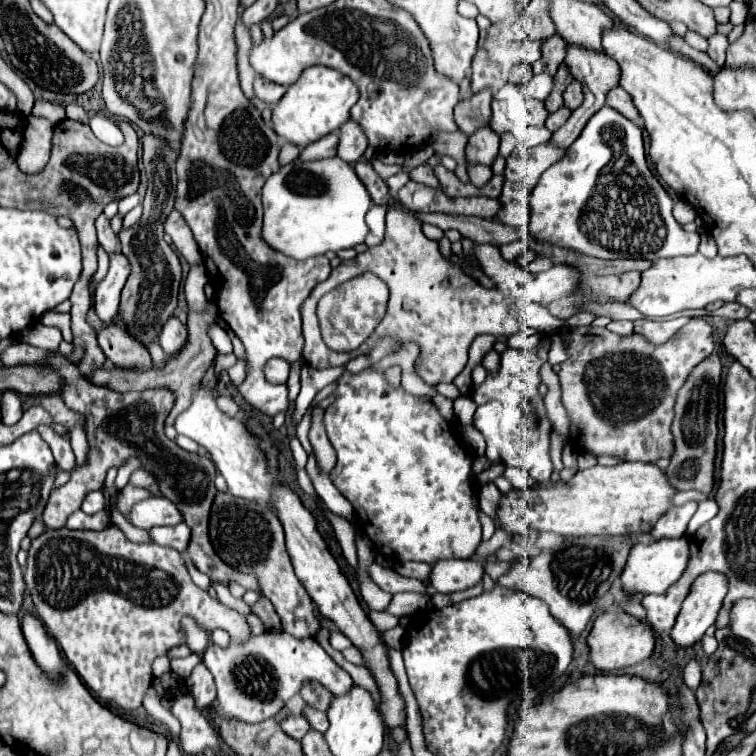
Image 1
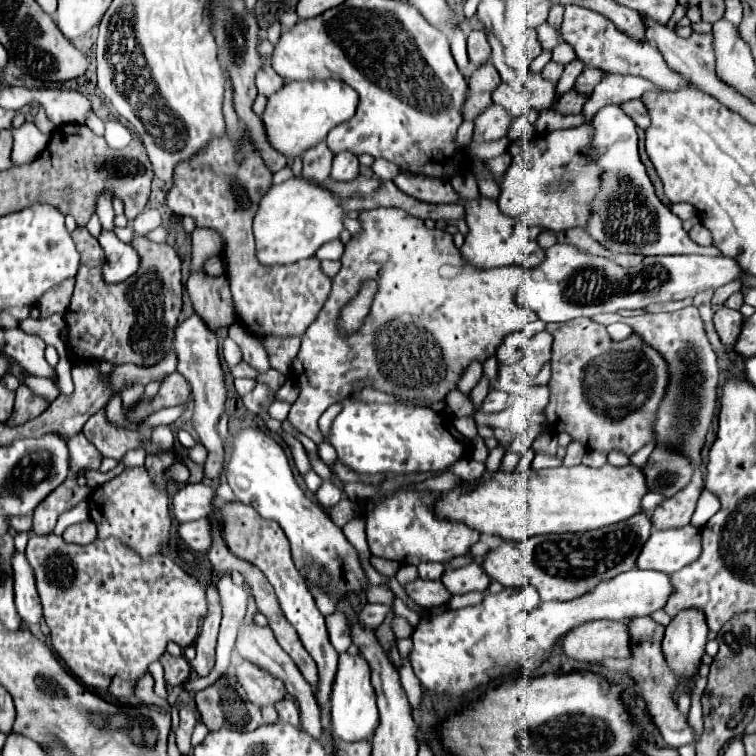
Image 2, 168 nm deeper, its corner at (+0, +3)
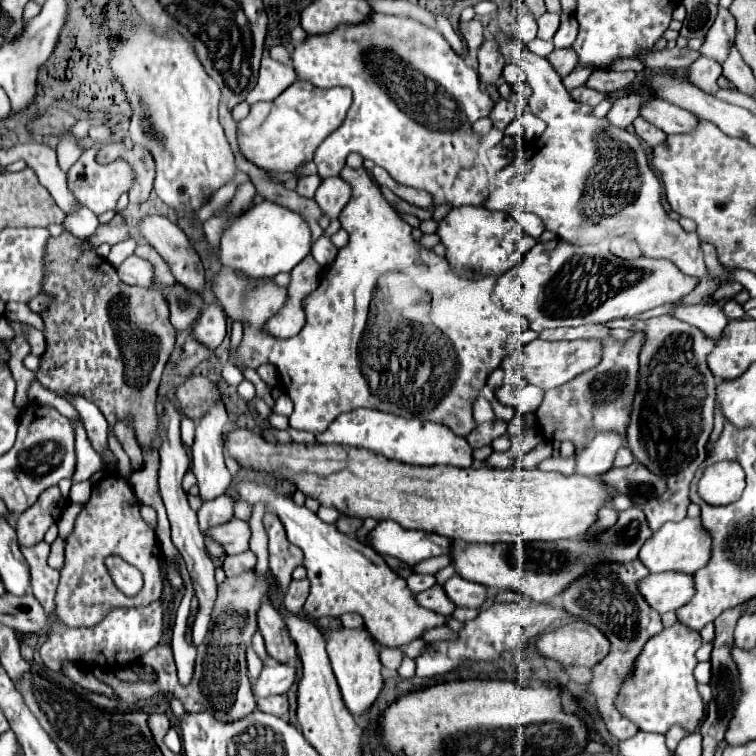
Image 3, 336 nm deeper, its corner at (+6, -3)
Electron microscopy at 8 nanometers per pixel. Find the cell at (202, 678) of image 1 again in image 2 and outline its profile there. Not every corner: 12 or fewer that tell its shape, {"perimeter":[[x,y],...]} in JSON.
{"perimeter":[[214,585],[206,587],[208,615],[194,643],[190,661],[198,677],[214,667],[214,647],[222,619],[220,597]]}

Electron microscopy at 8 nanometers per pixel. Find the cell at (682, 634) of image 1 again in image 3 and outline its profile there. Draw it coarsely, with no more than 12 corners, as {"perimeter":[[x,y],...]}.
{"perimeter":[[700,633],[648,639],[614,701],[640,731],[694,733]]}

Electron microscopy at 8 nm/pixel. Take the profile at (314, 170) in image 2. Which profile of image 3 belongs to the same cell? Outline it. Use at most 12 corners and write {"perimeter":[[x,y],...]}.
{"perimeter":[[308,175],[298,181],[296,191],[312,199],[322,179]]}

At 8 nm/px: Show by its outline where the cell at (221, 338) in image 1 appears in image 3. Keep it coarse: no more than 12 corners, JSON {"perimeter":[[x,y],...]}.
{"perimeter":[[230,363],[224,365],[222,377],[230,385],[240,385],[244,375]]}

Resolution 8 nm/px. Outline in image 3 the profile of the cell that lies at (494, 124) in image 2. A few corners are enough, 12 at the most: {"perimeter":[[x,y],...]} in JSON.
{"perimeter":[[506,99],[494,105],[490,119],[494,127],[506,129],[516,111]]}

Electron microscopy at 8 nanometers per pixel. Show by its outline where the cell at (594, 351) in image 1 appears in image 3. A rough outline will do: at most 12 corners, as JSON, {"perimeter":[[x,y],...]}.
{"perimeter":[[606,325],[546,329],[540,339],[598,337],[600,365],[550,389],[536,411],[548,440],[586,445],[626,435],[644,337]]}

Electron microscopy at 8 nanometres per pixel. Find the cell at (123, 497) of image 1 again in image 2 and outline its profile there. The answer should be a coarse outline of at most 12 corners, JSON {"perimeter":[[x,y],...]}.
{"perimeter":[[144,467],[90,497],[98,537],[142,557],[170,539],[170,499]]}

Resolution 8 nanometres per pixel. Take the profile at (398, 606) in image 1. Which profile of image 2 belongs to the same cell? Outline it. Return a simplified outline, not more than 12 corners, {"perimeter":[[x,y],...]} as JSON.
{"perimeter":[[370,605],[360,611],[358,619],[376,629],[384,623],[390,605]]}

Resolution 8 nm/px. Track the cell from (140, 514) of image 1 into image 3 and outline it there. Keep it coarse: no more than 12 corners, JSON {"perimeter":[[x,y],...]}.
{"perimeter":[[220,495],[202,503],[200,531],[234,519],[236,499]]}

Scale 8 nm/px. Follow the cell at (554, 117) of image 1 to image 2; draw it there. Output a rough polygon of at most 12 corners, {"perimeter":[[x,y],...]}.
{"perimeter":[[576,91],[564,93],[554,111],[576,115],[582,111],[586,97]]}

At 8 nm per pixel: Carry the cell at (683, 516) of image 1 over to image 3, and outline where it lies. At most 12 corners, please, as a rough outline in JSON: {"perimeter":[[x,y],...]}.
{"perimeter":[[672,317],[644,331],[626,429],[638,463],[666,475],[644,505],[652,531],[682,521],[706,459],[714,341]]}

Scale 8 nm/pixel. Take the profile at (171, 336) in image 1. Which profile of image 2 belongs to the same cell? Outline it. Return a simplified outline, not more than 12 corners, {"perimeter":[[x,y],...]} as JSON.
{"perimeter":[[200,317],[174,331],[178,371],[194,395],[192,423],[208,449],[204,475],[222,475],[216,433],[226,387],[218,337]]}

